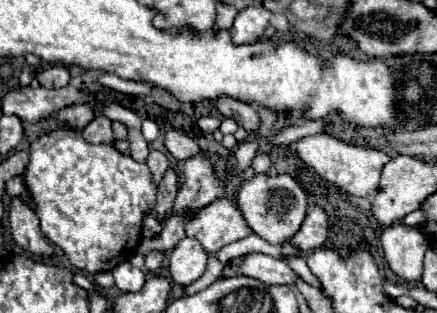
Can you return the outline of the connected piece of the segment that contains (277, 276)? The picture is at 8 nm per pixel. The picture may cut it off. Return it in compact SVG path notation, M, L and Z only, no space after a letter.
M256 252L246 254L238 264L226 264L222 278L228 276L250 276L264 284L294 284L298 278L284 260Z

